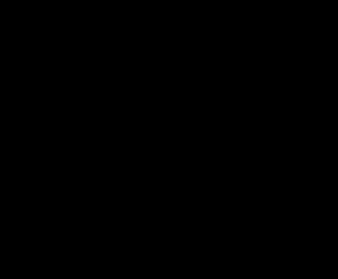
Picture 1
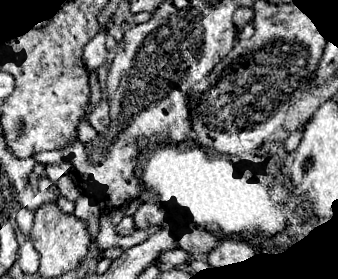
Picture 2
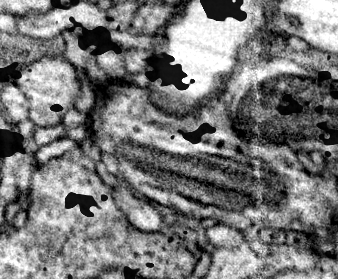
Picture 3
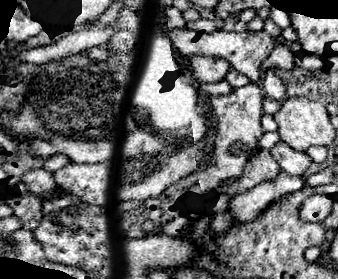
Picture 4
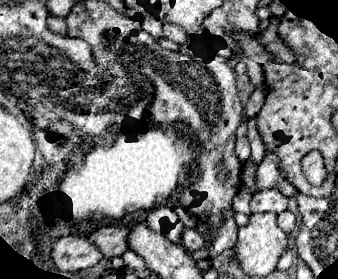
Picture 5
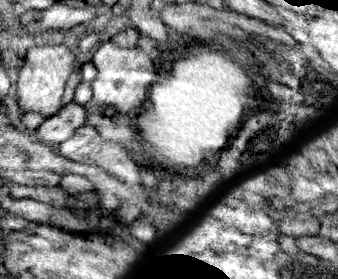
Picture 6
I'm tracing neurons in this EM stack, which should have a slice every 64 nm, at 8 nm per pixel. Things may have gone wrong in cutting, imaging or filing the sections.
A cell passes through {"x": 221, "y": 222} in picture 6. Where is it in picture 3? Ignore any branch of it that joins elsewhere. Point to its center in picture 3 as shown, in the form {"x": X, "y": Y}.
{"x": 252, "y": 259}

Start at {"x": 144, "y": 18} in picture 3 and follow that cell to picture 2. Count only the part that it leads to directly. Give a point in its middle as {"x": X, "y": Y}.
{"x": 197, "y": 241}

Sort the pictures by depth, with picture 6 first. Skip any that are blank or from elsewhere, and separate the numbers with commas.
6, 4, 5, 2, 3

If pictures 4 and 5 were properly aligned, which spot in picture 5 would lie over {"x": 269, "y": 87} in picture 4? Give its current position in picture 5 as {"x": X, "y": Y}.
{"x": 224, "y": 258}

